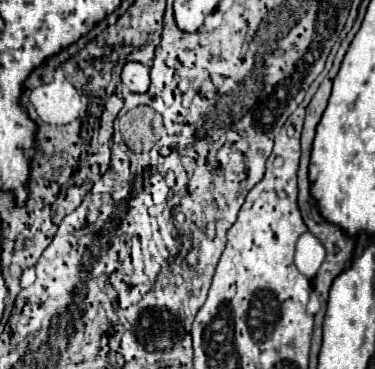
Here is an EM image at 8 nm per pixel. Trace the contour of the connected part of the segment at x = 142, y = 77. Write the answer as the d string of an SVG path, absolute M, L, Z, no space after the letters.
M127 62L123 66L121 80L131 92L143 94L149 88L149 66L141 64L141 62Z

